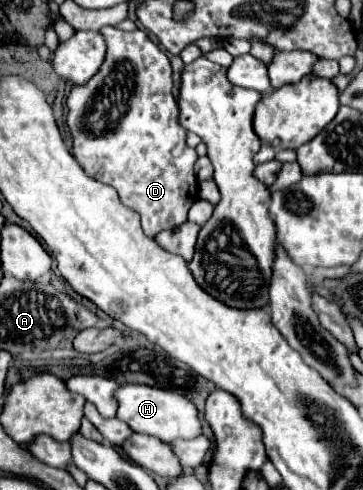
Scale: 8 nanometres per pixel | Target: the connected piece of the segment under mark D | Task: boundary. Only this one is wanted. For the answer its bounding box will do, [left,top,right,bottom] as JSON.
[67,27,197,237]

